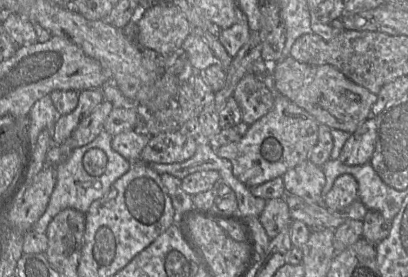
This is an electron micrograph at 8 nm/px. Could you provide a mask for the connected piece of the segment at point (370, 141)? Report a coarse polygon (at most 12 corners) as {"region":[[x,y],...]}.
{"region":[[370,116],[346,141],[339,159],[364,165],[376,147]]}

